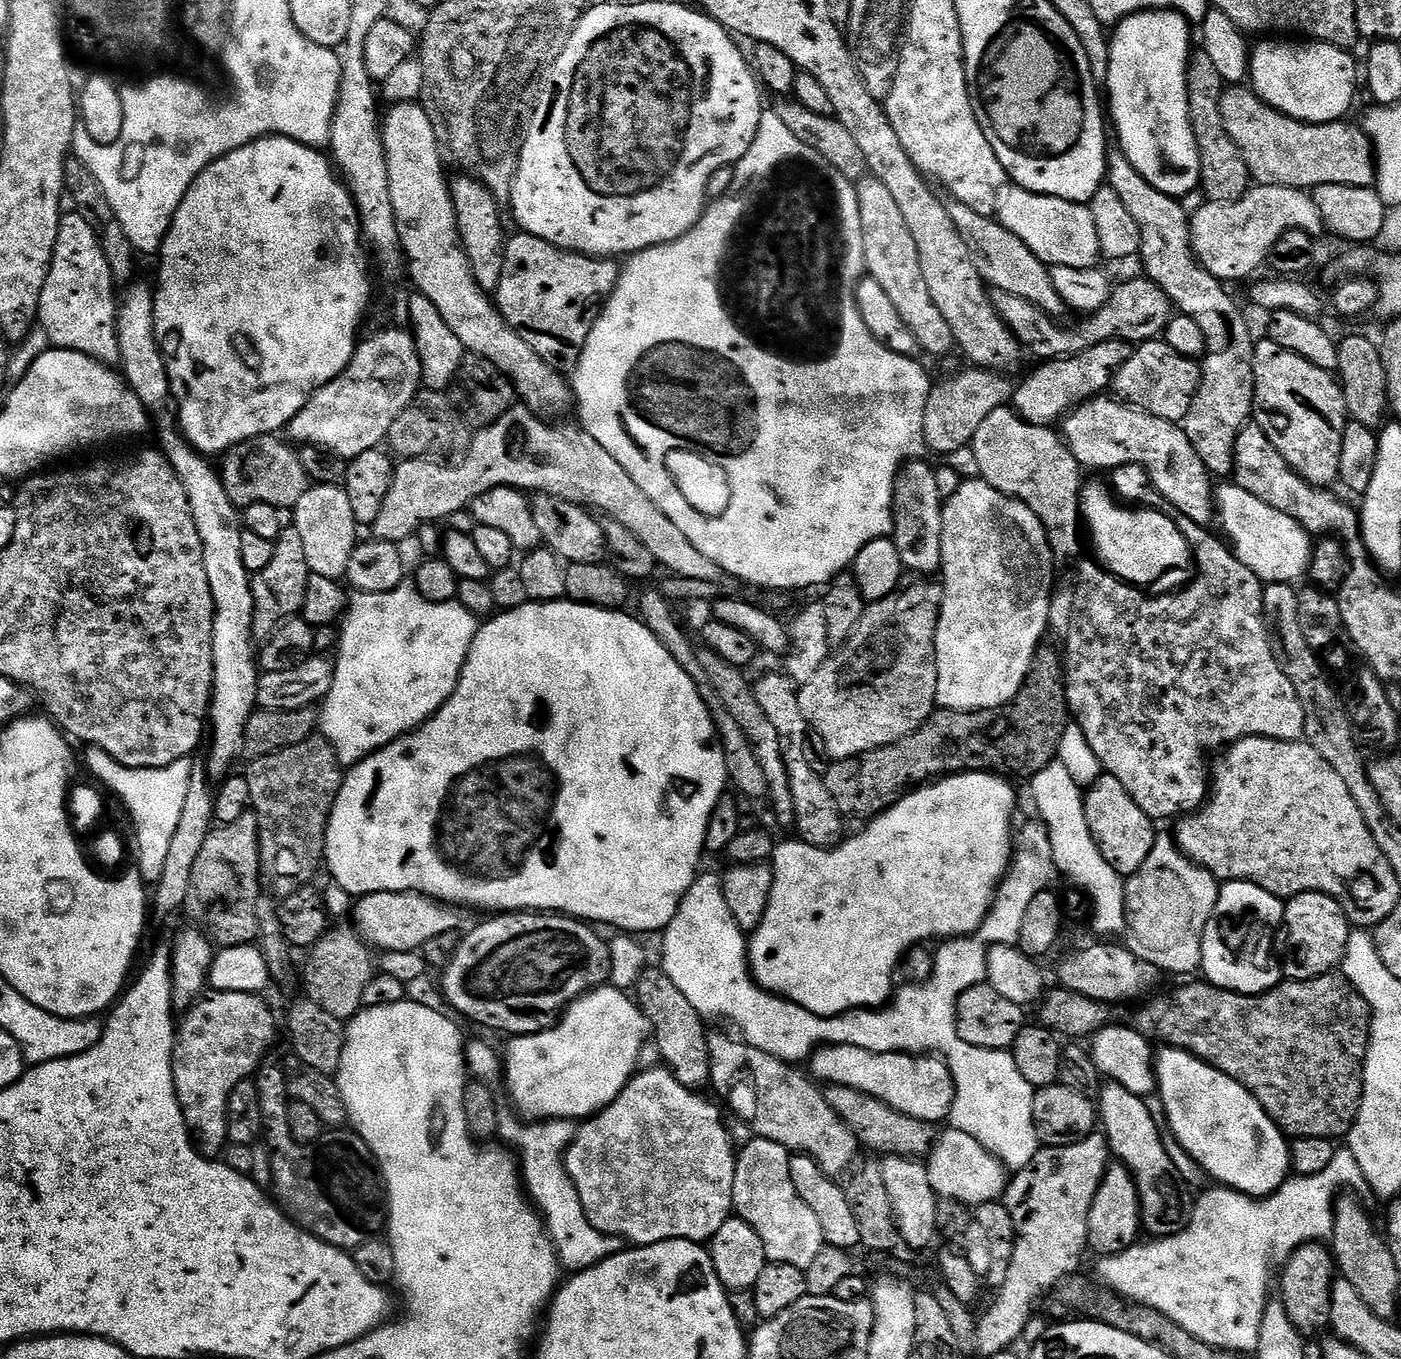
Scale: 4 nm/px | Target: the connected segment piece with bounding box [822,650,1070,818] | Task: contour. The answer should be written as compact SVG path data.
M1046 652L1036 653L1036 663L1028 671L1028 679L1010 703L971 713L969 728L964 728L965 713L936 710L918 730L890 746L829 763L828 773L824 772L822 777L840 815L844 818L879 816L882 806L891 805L913 786L923 786L949 775L950 770L991 770L1008 778L1037 776L1057 759L1060 739L1070 723L1061 657L1059 660L1054 653Z

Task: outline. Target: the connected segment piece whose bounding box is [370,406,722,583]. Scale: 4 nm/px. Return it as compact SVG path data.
M513 406L502 418L477 431L480 433L473 438L460 465L439 464L433 458L401 459L392 474L390 494L382 502L382 514L370 526L371 535L377 540L400 544L407 536L415 537L424 525L435 525L456 512L464 512L490 490L519 488L525 494L557 496L597 513L605 512L608 520L626 526L654 554L657 565L669 568L673 576L719 581L722 569L710 562L706 552L694 550L686 534L638 490L636 480L614 462L613 456L606 454L605 448L583 427L564 423L568 422L557 423L560 425L555 428L552 425L555 423L537 416L527 406Z

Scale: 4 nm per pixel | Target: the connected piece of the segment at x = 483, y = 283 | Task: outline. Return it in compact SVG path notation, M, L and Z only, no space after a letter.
M460 174L457 180L451 181L450 187L460 227L460 241L464 243L464 253L468 256L470 270L481 290L492 294L502 278L506 231L504 232L503 226L500 225L500 208L496 205L491 190L484 184L487 183L477 182L467 175Z

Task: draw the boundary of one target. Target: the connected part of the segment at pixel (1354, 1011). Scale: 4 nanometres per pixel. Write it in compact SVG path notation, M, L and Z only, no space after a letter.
M1340 974L1319 976L1317 980L1285 979L1283 982L1275 984L1270 991L1257 996L1247 996L1246 994L1231 992L1225 988L1216 988L1213 984L1207 982L1199 983L1188 984L1185 988L1176 988L1169 996L1162 996L1158 1000L1149 999L1144 1002L1149 1002L1149 1004L1141 1003L1139 1005L1141 1008L1136 1012L1136 1021L1134 1021L1136 1031L1141 1032L1144 1039L1149 1042L1157 1040L1157 1045L1181 1048L1183 1052L1188 1052L1200 1060L1205 1060L1210 1067L1216 1068L1230 1078L1234 1078L1264 1107L1264 1113L1280 1127L1281 1132L1289 1137L1326 1139L1333 1142L1339 1141L1339 1136L1340 1139L1347 1137L1360 1109L1360 1095L1364 1092L1364 1057L1368 1055L1369 1029L1366 1027L1366 1004L1360 1001L1362 999L1361 993L1355 992L1352 984Z

